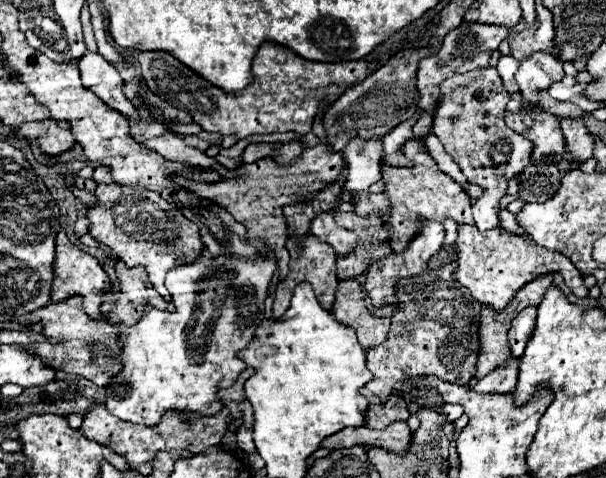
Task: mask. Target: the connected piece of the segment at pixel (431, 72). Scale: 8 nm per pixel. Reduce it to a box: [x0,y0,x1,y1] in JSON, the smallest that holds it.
[413,22,509,138]

